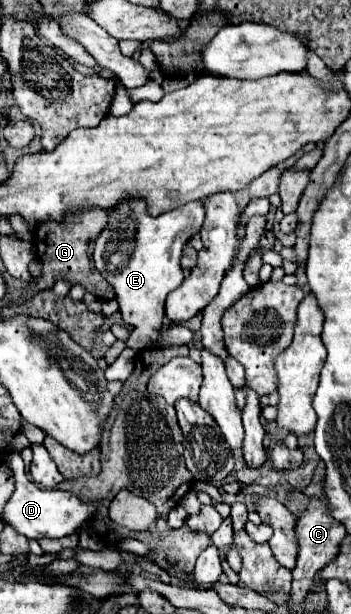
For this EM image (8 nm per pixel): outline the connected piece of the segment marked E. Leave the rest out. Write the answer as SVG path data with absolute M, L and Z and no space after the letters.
M142 197L120 201L120 205L108 209L108 225L92 241L92 259L96 269L114 287L116 301L124 323L132 327L126 345L134 351L156 347L158 329L164 319L164 301L182 279L180 257L182 249L192 235L202 229L206 217L206 205L202 199L166 211L158 217L148 213L148 203Z

